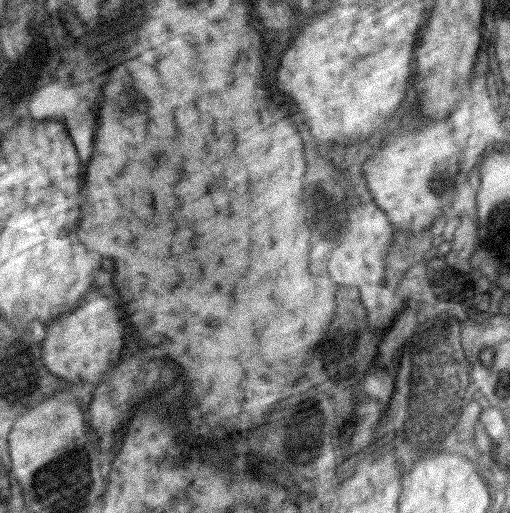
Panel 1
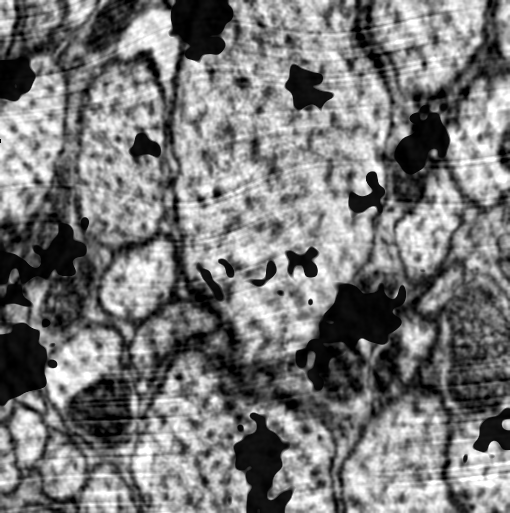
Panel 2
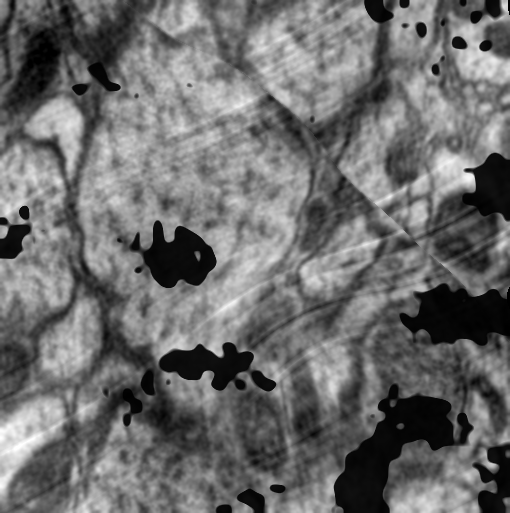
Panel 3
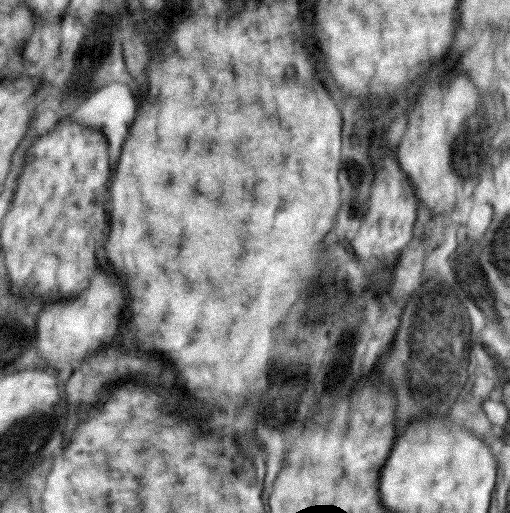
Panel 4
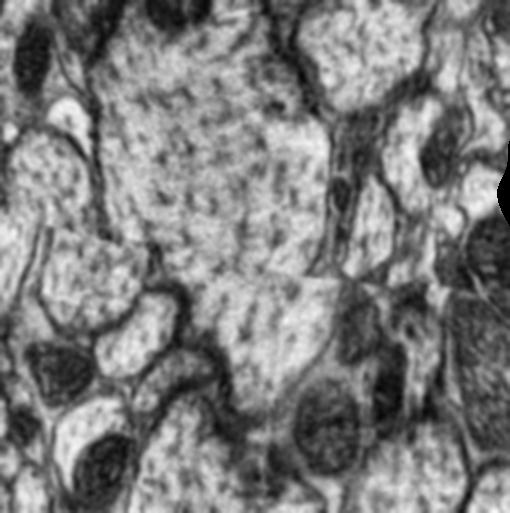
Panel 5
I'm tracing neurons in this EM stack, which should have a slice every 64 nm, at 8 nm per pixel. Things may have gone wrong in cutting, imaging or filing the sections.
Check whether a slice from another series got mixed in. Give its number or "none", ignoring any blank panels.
none

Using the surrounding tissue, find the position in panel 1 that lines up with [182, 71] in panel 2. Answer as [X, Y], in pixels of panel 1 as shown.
[97, 141]

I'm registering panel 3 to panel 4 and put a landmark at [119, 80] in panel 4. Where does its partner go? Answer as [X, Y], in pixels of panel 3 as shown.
[67, 90]

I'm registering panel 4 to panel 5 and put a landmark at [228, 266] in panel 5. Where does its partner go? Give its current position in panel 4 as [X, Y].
[172, 266]

